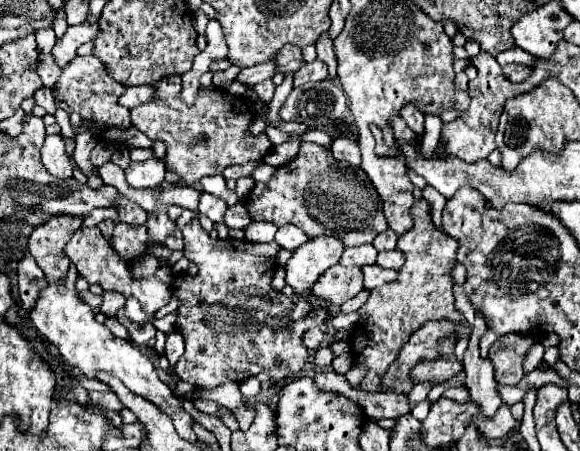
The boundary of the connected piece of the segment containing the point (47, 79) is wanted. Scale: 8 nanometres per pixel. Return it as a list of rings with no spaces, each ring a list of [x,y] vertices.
[[[42,54],[38,60],[38,76],[40,76],[42,84],[52,88],[56,84],[56,80],[60,78],[60,74],[62,74],[62,70],[56,66],[52,54]]]

